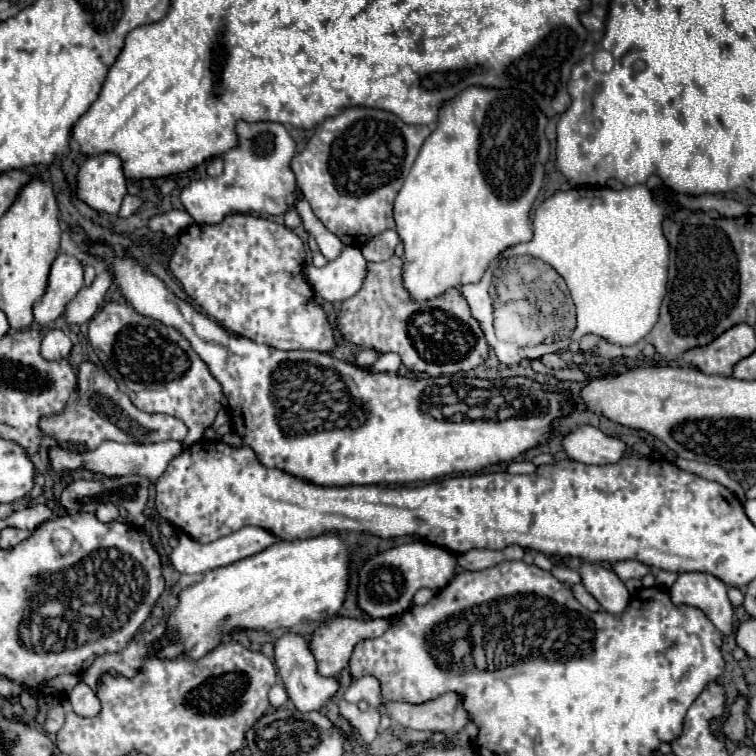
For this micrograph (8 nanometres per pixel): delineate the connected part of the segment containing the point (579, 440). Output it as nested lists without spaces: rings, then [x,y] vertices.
[[[578,427],[562,441],[570,459],[588,465],[618,463],[626,455],[626,443],[604,435],[596,427]]]

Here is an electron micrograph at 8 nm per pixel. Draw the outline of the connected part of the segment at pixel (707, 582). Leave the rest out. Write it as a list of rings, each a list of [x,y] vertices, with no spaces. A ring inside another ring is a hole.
[[[682,573],[670,587],[670,595],[676,605],[700,607],[720,633],[732,635],[734,607],[726,591],[728,587],[710,573]]]

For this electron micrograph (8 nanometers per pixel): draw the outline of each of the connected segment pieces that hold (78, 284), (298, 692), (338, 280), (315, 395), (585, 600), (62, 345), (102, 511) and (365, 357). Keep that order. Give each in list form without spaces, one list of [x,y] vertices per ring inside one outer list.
[[[60,253],[52,263],[48,289],[40,303],[36,303],[34,307],[36,323],[48,325],[56,321],[82,287],[84,287],[82,263],[72,255]]]
[[[292,631],[282,633],[274,643],[274,658],[278,673],[284,681],[286,693],[298,711],[304,711],[304,713],[306,711],[320,711],[336,695],[336,691],[340,687],[338,677],[324,677],[318,673],[318,665],[316,665],[312,651],[310,651],[310,641],[306,635],[298,635]]]
[[[346,247],[336,261],[330,261],[320,269],[304,265],[302,275],[320,299],[336,303],[356,295],[360,283],[364,281],[364,267],[366,259],[362,257],[360,249]]]
[[[94,245],[92,253],[98,257],[108,257],[110,261],[110,271],[114,273],[114,283],[116,287],[122,291],[122,295],[128,299],[128,303],[132,303],[132,307],[136,311],[140,311],[142,315],[148,315],[152,319],[160,319],[164,325],[176,327],[194,347],[194,351],[202,357],[202,361],[210,367],[212,375],[222,383],[224,387],[224,395],[228,397],[228,405],[230,405],[230,421],[232,427],[238,435],[242,435],[242,445],[248,445],[256,451],[256,457],[260,459],[260,463],[264,463],[264,467],[280,467],[282,471],[288,471],[290,475],[300,475],[300,479],[308,479],[310,483],[332,483],[332,485],[394,485],[394,483],[412,483],[412,481],[432,481],[450,473],[476,473],[482,471],[486,467],[492,465],[500,465],[500,463],[510,463],[514,461],[518,455],[538,447],[538,445],[546,445],[552,437],[552,423],[554,419],[560,417],[570,417],[574,411],[574,403],[570,399],[568,391],[562,393],[554,393],[554,391],[544,391],[544,387],[538,381],[532,381],[530,377],[508,377],[508,379],[476,379],[476,377],[426,377],[426,379],[406,379],[400,375],[388,375],[388,373],[372,373],[366,371],[362,367],[356,367],[348,361],[340,361],[334,359],[326,353],[318,353],[318,351],[280,351],[268,345],[258,345],[246,337],[230,337],[222,327],[218,327],[214,321],[210,321],[208,317],[204,317],[202,313],[196,313],[190,303],[178,299],[156,275],[148,273],[138,261],[130,259],[130,257],[118,257],[108,245]]]
[[[580,583],[572,585],[572,593],[576,595],[576,599],[578,599],[584,607],[588,607],[588,611],[598,611],[598,609],[600,609],[600,603],[598,603]]]
[[[60,329],[48,331],[44,335],[44,339],[42,339],[42,357],[48,359],[48,361],[56,361],[56,359],[68,357],[70,349],[72,349],[72,341]]]
[[[100,503],[98,509],[96,509],[96,517],[98,517],[102,523],[110,523],[110,521],[114,521],[114,519],[118,517],[118,509],[116,509],[116,505],[112,505],[112,503]]]
[[[362,349],[356,356],[356,364],[359,366],[372,365],[380,358],[380,354],[374,349]]]

